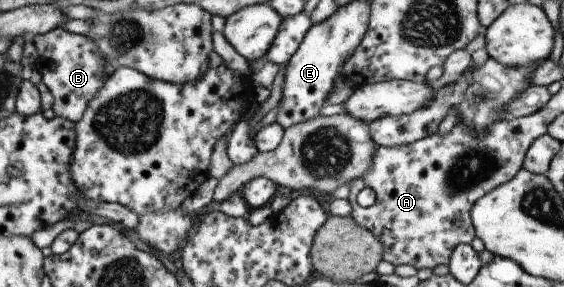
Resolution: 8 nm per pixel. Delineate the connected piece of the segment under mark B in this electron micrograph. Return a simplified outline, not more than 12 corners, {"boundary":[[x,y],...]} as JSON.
{"boundary":[[87,36],[31,38],[49,115],[76,122],[112,74]]}

